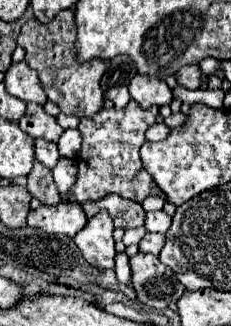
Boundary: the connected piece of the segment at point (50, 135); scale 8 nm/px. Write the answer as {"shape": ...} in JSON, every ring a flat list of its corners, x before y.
{"shape":[[28,104,24,116,20,118,20,128,30,134,32,138,44,138,48,142,58,142,62,136,62,126,56,122,56,118,48,116,42,106]]}

